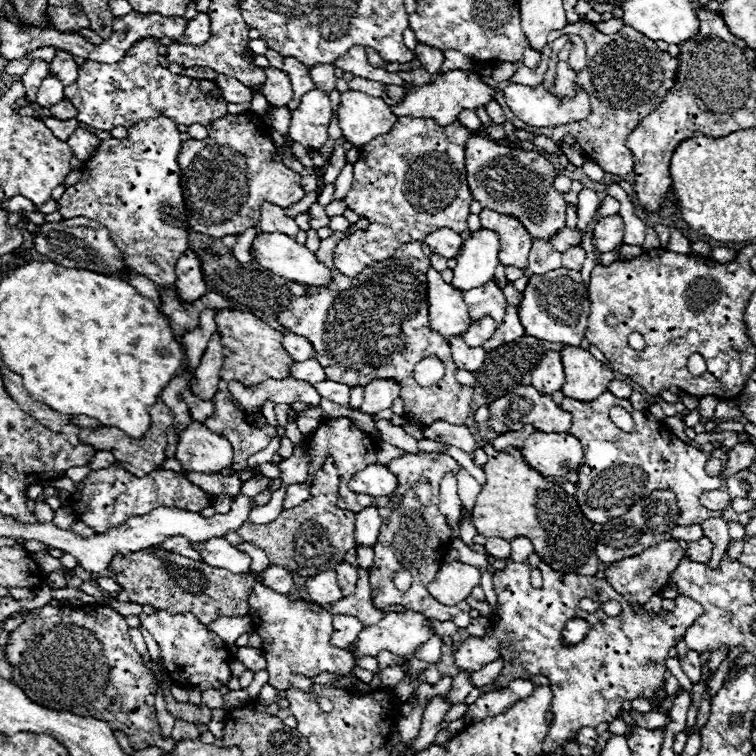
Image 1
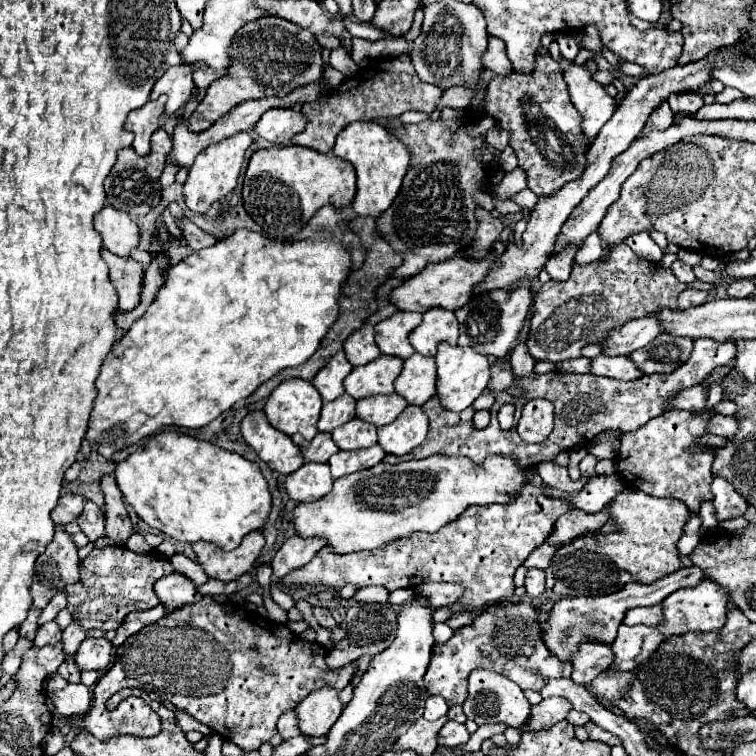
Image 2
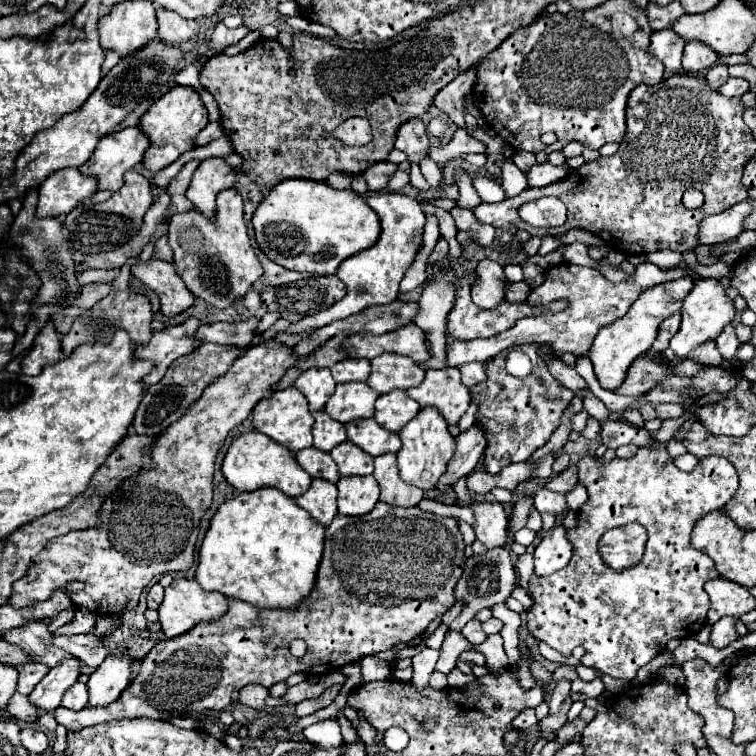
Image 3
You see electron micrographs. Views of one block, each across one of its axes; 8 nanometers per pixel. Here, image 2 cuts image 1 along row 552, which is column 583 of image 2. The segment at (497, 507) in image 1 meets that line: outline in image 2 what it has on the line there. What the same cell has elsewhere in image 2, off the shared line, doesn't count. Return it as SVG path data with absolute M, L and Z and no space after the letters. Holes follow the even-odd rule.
M624 488L610 502L610 512L620 524L620 532L606 536L580 536L560 546L554 554L552 570L556 584L552 592L556 596L604 596L618 592L628 582L652 584L682 568L676 544L684 534L684 524L690 518L686 504L680 504L680 500L648 496L636 488Z

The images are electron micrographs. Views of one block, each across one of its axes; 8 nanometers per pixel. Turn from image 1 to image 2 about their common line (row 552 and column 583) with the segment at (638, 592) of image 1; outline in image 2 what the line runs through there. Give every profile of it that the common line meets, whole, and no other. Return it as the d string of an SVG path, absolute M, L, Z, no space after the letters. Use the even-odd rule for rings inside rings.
M586 640L578 646L578 652L570 656L572 660L572 680L588 686L600 672L604 672L612 662L614 654L610 644L596 640Z

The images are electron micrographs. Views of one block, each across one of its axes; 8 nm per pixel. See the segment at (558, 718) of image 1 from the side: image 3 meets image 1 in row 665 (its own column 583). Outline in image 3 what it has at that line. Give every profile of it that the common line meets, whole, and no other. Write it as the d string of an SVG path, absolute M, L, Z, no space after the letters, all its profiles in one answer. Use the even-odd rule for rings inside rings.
M658 444L656 448L640 448L638 454L628 460L612 458L610 462L602 462L598 456L584 456L578 460L576 470L578 482L588 492L588 500L576 512L578 524L568 530L568 540L572 542L574 552L566 568L554 572L552 576L530 578L534 606L528 610L528 628L532 636L550 644L562 656L570 656L576 646L582 646L584 656L580 664L612 678L632 680L638 668L646 666L664 650L668 640L696 636L706 624L706 612L710 604L708 594L704 592L704 584L712 578L718 578L720 574L706 554L692 548L690 532L702 516L714 510L722 510L736 494L736 468L722 456L708 456L702 458L692 472L682 472L674 466L664 444ZM630 522L642 524L650 536L644 558L624 572L612 572L604 566L598 554L598 540L606 530Z

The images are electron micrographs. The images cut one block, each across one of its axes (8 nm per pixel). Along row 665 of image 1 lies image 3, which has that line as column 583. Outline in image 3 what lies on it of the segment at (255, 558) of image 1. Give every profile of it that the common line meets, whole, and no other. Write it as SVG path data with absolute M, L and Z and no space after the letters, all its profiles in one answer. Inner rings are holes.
M644 262L638 266L636 274L632 274L632 280L628 282L610 282L606 280L598 270L594 268L582 268L582 266L574 266L574 264L558 264L552 266L544 272L544 282L536 288L532 288L530 296L528 296L528 304L530 306L542 306L544 312L540 316L534 318L522 318L518 320L510 330L500 332L496 336L490 338L476 338L470 342L462 342L462 340L454 340L448 346L448 364L450 366L462 366L466 362L486 362L496 358L502 350L510 348L510 346L520 346L520 344L550 344L552 350L556 354L566 354L572 352L576 356L584 356L590 346L594 336L598 334L598 330L604 324L610 324L618 318L622 318L628 308L632 306L632 302L638 298L638 294L650 286L656 286L660 282L670 282L676 278L682 278L684 270L682 268L674 268L674 270L660 270L658 266ZM556 300L566 300L568 308L562 312L552 312L550 304Z

